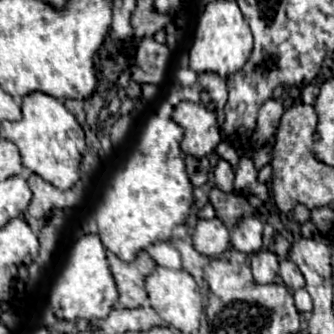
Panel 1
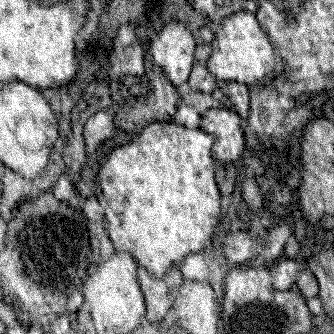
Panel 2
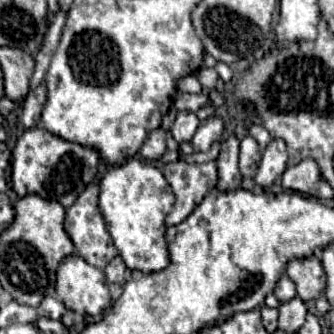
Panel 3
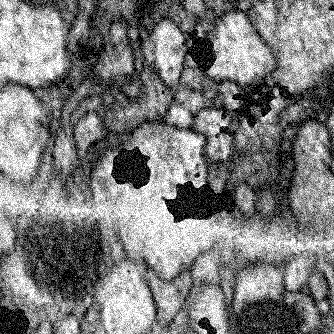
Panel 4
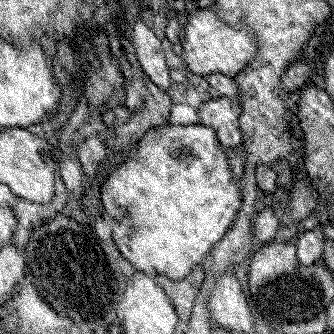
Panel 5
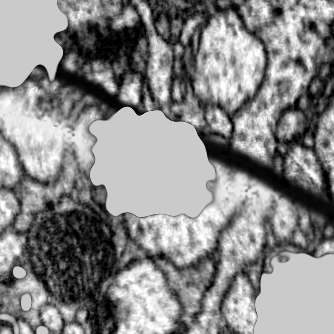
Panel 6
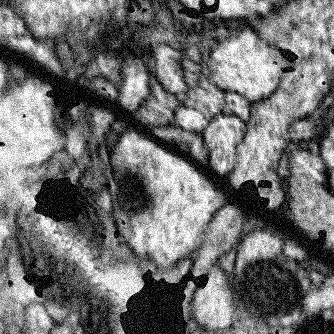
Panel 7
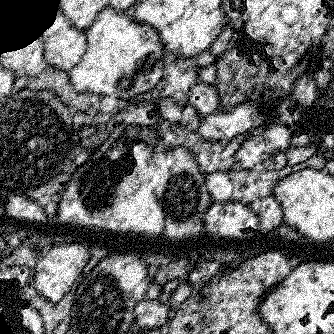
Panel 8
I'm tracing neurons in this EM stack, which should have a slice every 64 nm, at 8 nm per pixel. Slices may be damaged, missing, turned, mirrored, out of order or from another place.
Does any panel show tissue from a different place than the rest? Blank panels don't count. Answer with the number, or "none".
3

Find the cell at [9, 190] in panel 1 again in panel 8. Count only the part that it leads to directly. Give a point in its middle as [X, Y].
[23, 55]

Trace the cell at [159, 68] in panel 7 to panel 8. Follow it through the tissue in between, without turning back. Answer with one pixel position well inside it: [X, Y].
[277, 139]

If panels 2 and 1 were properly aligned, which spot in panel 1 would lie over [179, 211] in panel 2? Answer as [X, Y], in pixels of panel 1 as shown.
[143, 198]

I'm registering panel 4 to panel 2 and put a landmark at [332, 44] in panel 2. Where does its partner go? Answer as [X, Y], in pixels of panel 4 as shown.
[323, 43]

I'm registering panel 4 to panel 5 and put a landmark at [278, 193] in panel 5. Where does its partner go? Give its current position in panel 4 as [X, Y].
[256, 220]

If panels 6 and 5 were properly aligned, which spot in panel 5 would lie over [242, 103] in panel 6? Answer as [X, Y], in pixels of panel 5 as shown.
[244, 66]

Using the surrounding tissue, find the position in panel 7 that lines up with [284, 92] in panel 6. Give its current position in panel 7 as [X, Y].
[294, 103]

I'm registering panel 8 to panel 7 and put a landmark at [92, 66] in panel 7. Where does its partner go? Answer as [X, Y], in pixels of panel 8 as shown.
[228, 72]

